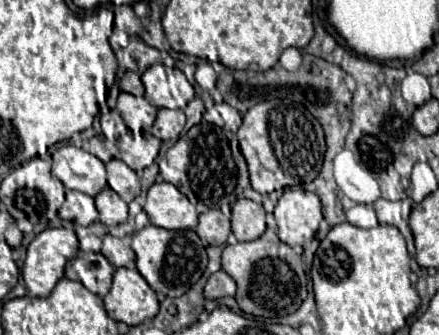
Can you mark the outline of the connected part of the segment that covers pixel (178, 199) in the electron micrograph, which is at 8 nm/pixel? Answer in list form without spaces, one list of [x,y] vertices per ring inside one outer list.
[[[159,182],[147,192],[145,212],[151,224],[165,230],[193,230],[197,226],[197,210],[173,184]]]

